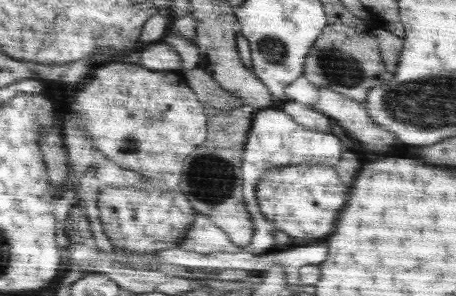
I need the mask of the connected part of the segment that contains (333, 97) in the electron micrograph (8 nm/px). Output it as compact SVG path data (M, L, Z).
M319 87L319 97L313 107L339 121L339 126L347 129L354 138L363 141L369 151L391 153L395 149L395 143L400 143L395 134L371 119L364 104L339 95L333 89Z

